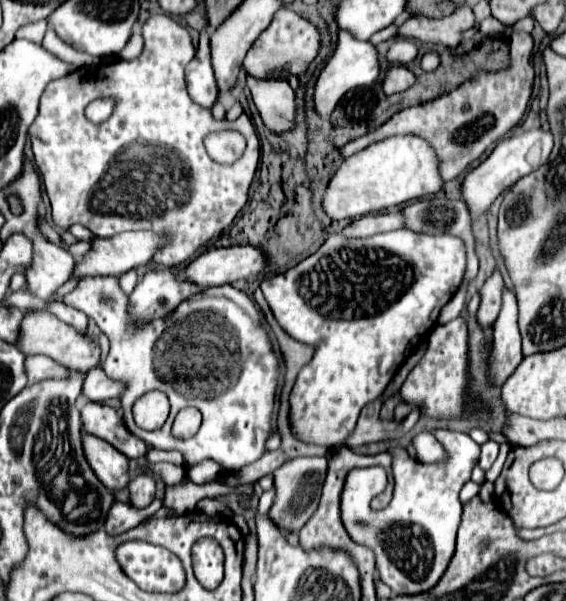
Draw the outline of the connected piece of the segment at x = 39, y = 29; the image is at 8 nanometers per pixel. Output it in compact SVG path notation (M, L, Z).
M37 21L37 23L21 27L17 31L17 37L25 37L25 39L31 39L35 43L41 43L41 39L45 35L45 29L47 29L47 21Z

